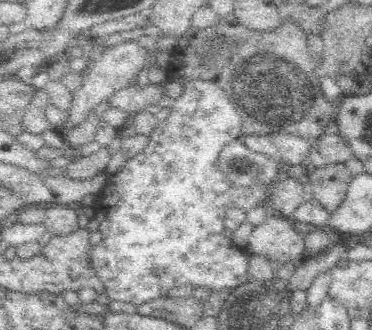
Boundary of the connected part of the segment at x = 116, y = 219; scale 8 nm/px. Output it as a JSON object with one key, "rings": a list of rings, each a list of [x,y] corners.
{"rings":[[[191,80],[182,85],[182,93],[179,98],[173,99],[170,96],[164,96],[162,101],[164,101],[164,105],[168,105],[167,107],[169,107],[170,112],[166,118],[156,122],[155,128],[149,135],[148,145],[140,153],[128,159],[122,169],[109,174],[103,189],[96,195],[95,200],[90,205],[94,212],[93,218],[98,221],[100,233],[102,233],[100,245],[96,245],[96,242],[93,243],[93,251],[89,255],[90,267],[102,280],[105,287],[104,295],[108,296],[111,300],[121,301],[126,306],[129,304],[137,306],[173,293],[192,292],[197,287],[206,287],[210,291],[222,291],[238,287],[248,279],[248,263],[250,263],[252,256],[249,250],[236,245],[230,238],[220,237],[226,213],[233,205],[232,197],[230,197],[233,191],[228,191],[230,181],[220,173],[220,168],[216,167],[218,155],[224,149],[224,145],[228,145],[230,141],[238,138],[238,135],[240,135],[240,114],[236,113],[234,104],[230,103],[230,98],[226,95],[226,92],[222,91],[213,81]]]}

